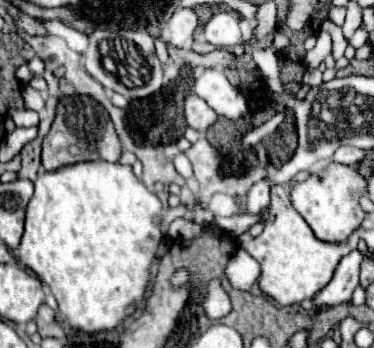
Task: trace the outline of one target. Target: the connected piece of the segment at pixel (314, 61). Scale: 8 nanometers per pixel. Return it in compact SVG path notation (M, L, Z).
M321 31L321 33L317 35L317 45L315 45L311 51L305 53L303 63L305 63L307 67L319 67L329 53L331 53L331 35L325 33L325 31Z

